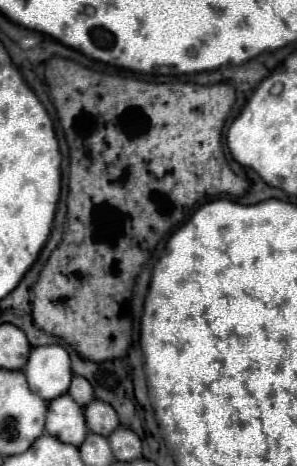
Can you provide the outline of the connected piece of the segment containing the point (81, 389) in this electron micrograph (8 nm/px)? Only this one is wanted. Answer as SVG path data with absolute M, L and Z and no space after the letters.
M74 376L72 378L72 384L68 388L68 394L80 404L80 406L86 406L92 398L94 398L94 390L90 386L90 382L82 376Z

